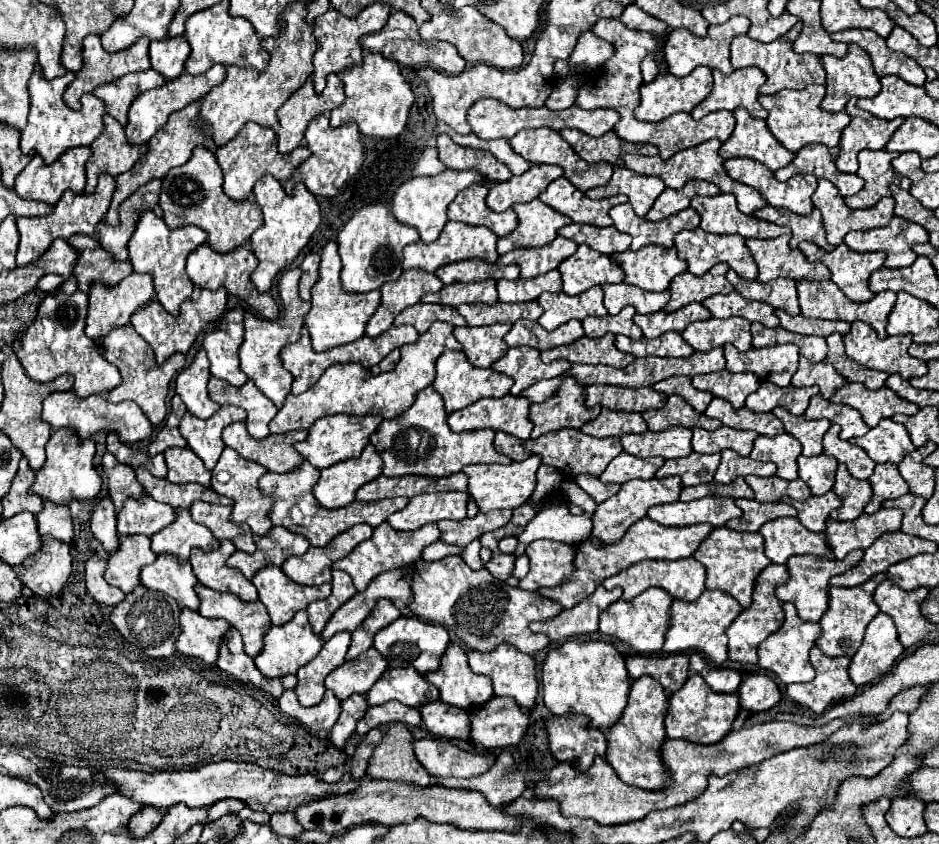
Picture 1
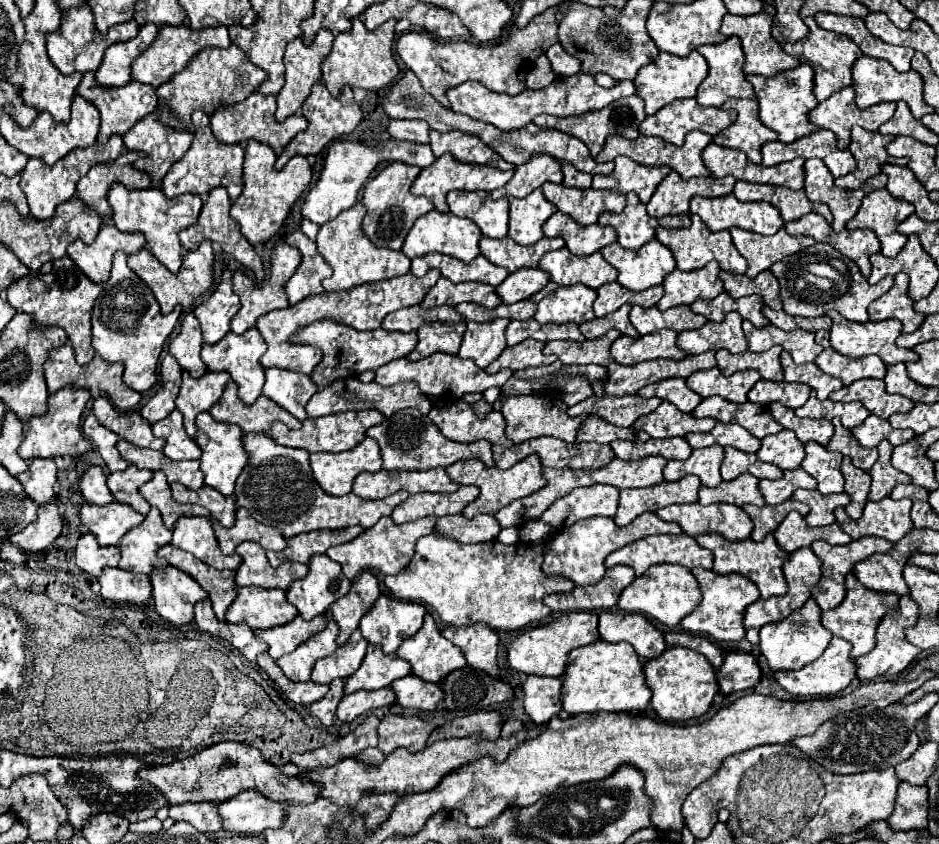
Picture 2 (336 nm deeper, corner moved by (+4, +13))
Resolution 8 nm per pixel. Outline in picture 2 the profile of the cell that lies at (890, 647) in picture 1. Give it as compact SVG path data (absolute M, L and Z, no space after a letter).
M902 596L898 608L892 608L892 612L888 612L888 616L884 616L884 620L880 622L880 628L876 630L876 648L868 652L868 656L860 656L860 660L856 660L860 680L894 678L922 652L904 638L904 630L916 624L916 616L918 616L918 606L910 600L910 596Z

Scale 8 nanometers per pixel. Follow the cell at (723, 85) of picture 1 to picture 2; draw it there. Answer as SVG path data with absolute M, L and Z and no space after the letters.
M730 36L728 40L724 40L722 44L714 44L714 46L700 46L698 52L706 58L708 62L708 76L706 80L700 84L696 100L702 106L722 106L728 98L754 98L754 88L752 84L746 80L744 74L744 52L740 46L740 40L736 36Z

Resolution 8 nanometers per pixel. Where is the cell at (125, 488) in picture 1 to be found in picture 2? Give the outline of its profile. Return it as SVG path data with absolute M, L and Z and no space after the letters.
M88 414L88 418L84 420L84 426L82 426L84 434L90 436L90 440L94 442L94 446L98 448L100 456L104 458L106 466L110 468L110 472L118 472L118 470L124 470L128 468L128 462L122 460L122 456L118 454L116 450L116 442L118 442L118 436L114 432L110 432L108 428L104 428L94 414Z

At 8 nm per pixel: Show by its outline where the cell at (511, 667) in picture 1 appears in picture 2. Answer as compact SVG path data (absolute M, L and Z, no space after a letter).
M476 622L472 626L448 626L442 630L442 636L450 640L454 646L462 648L468 666L474 670L482 670L492 678L498 678L498 634L484 622Z

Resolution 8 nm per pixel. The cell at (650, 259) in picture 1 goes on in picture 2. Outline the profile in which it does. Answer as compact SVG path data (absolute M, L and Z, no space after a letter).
M656 238L646 242L642 248L638 250L626 250L622 248L618 242L606 246L602 250L606 262L610 262L616 270L618 270L618 282L630 290L644 290L644 288L650 288L650 286L656 286L656 284L662 284L664 276L670 274L676 264L674 264L674 256L670 252L670 248L664 248L664 244L660 244Z

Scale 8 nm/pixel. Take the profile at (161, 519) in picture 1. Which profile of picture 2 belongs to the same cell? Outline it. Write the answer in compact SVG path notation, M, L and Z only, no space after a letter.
M130 464L124 472L112 472L108 476L108 488L118 502L132 506L136 512L146 516L150 504L144 500L144 496L140 496L140 486L150 478L152 478L150 470L140 470Z

